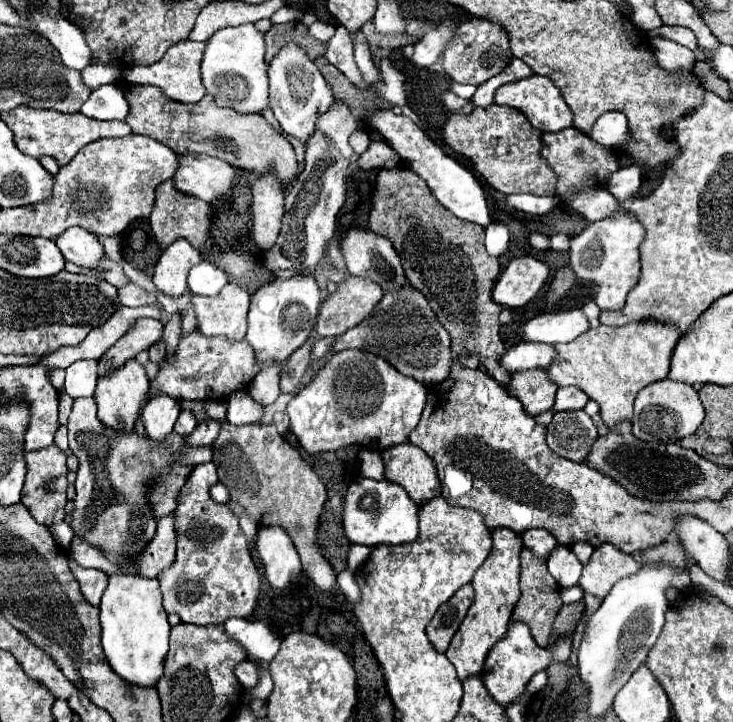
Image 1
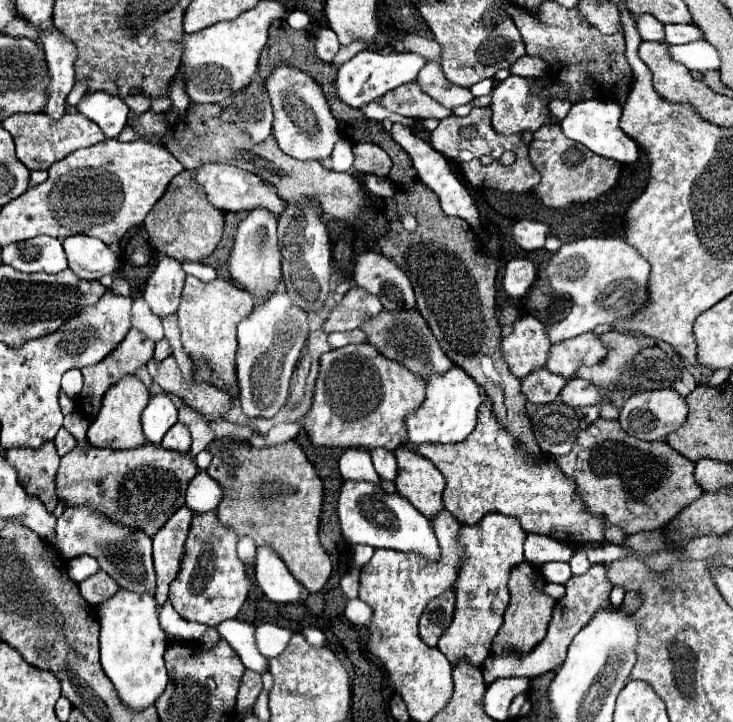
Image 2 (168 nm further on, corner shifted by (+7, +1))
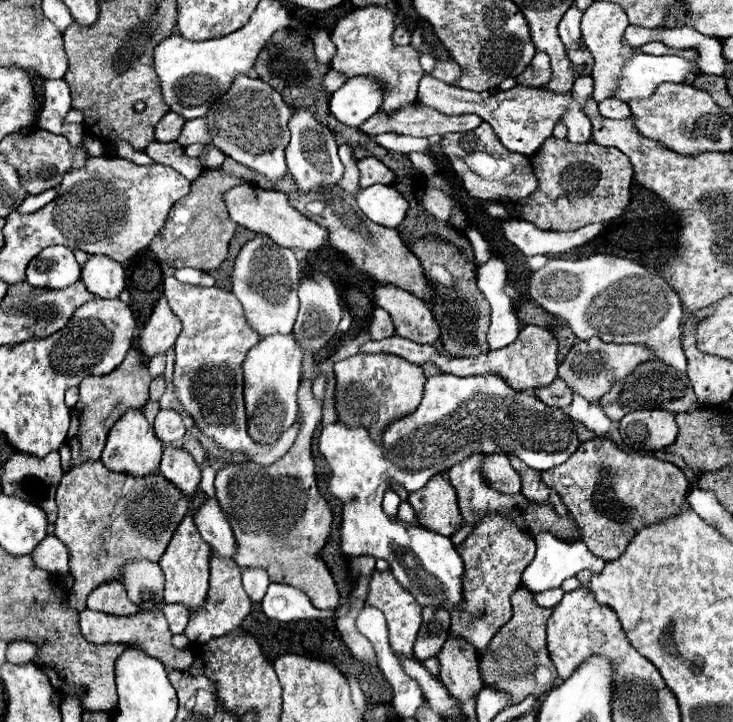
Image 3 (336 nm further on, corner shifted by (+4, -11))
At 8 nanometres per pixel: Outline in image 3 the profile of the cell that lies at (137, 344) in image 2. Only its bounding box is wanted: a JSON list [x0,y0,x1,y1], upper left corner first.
[67,348,151,466]

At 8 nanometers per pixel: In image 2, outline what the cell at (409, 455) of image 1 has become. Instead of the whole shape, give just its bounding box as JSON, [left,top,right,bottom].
[394,446,444,518]

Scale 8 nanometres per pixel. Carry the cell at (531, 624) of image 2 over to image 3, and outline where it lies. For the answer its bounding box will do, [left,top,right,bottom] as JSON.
[479,588,557,704]

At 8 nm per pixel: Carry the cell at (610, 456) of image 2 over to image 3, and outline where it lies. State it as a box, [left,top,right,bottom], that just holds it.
[541,438,691,562]

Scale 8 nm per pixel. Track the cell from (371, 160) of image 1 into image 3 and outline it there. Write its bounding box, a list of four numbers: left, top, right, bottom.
[357,158,395,186]

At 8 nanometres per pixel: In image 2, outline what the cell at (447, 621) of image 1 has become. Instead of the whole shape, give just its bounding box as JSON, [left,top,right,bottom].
[420,590,456,646]

